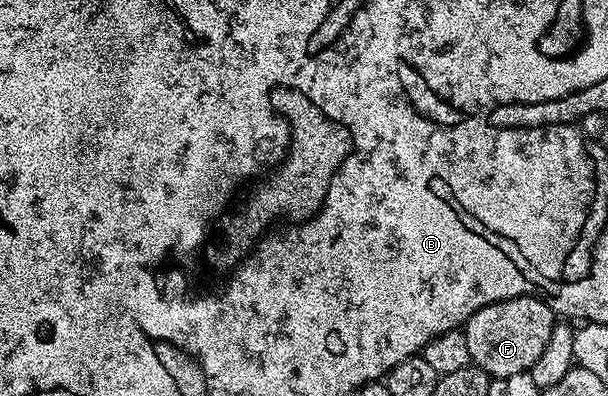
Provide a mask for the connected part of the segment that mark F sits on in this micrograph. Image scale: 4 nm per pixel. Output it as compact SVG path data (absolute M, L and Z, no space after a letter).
M515 296L509 300L499 300L490 306L482 306L462 326L466 347L470 350L470 358L475 367L480 368L491 379L508 380L514 374L531 372L534 362L542 358L542 350L546 350L546 342L550 342L550 334L556 328L558 317L552 311L552 305L539 296Z

